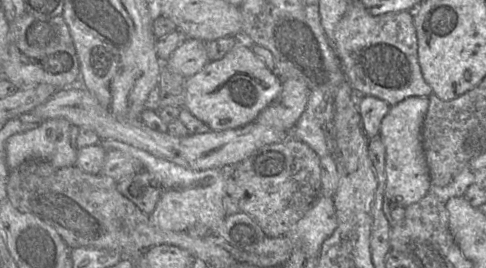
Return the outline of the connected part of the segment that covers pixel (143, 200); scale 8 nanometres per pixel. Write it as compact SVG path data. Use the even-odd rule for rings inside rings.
M145 169L123 177L116 188L146 215L151 214L162 194L159 182Z

